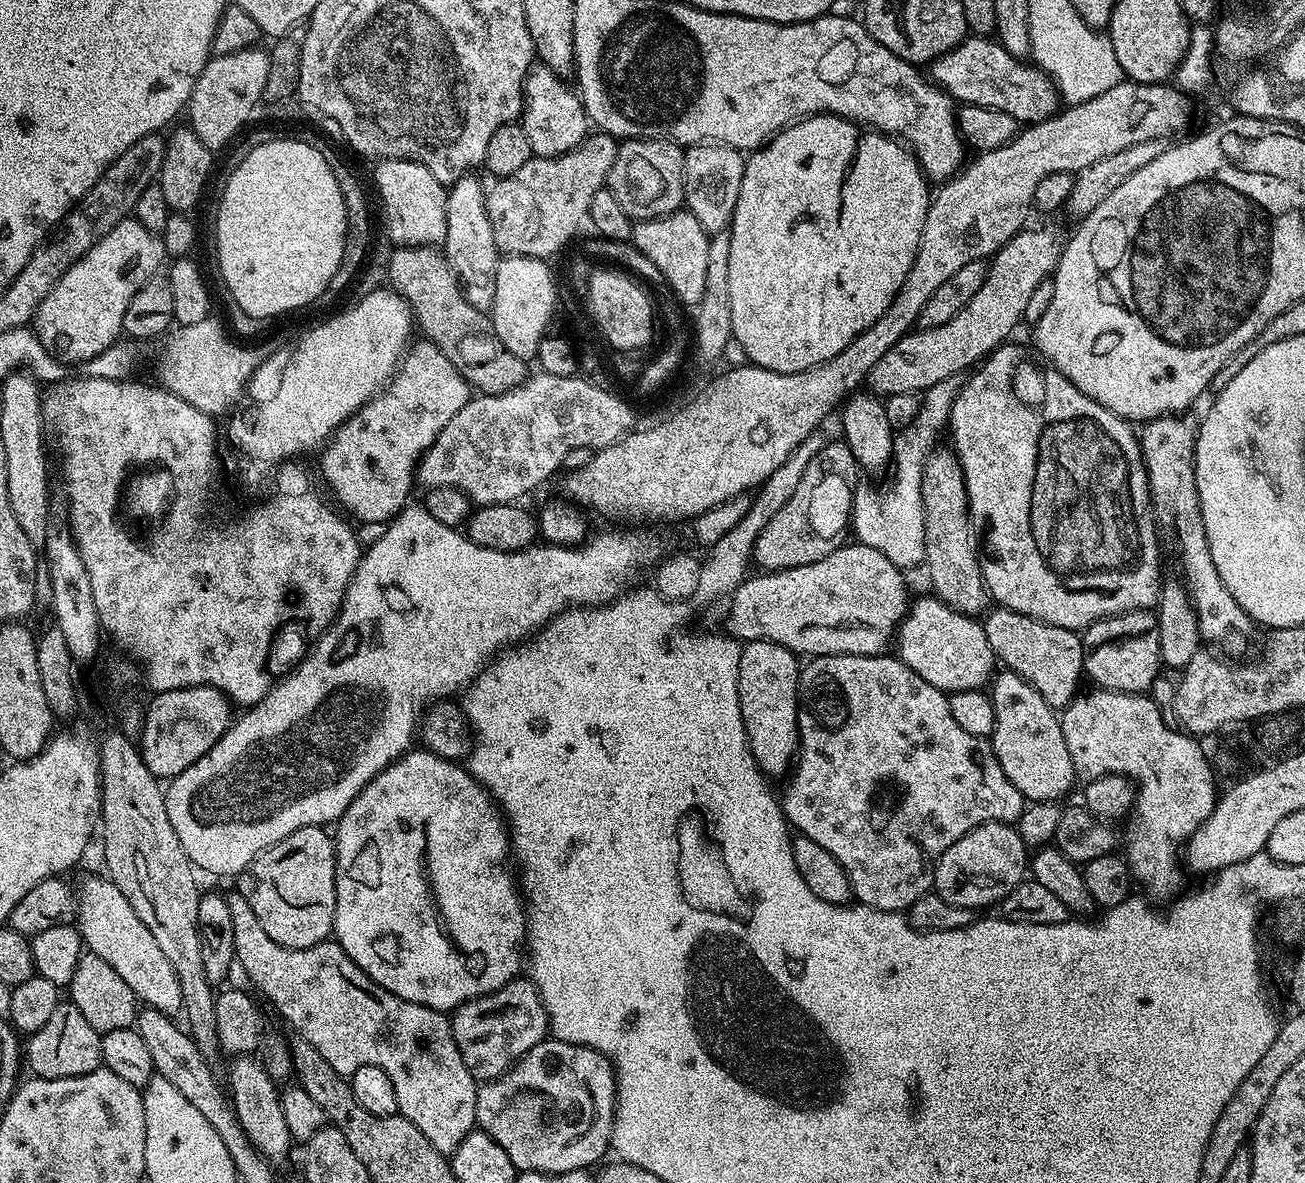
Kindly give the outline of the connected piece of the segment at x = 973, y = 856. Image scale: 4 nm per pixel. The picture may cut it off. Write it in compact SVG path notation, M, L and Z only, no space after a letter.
M986 822L974 830L970 830L954 846L947 848L945 852L934 862L932 870L932 882L937 896L950 902L954 906L962 906L973 910L988 908L991 904L999 905L1007 898L1019 883L1026 879L1026 873L1030 868L1030 849L1022 842L1020 833L1010 824L998 822Z

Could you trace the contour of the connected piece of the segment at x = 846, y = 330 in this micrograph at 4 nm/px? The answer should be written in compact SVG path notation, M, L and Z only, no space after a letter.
M806 116L777 132L771 140L755 149L745 159L742 186L738 190L738 202L732 215L734 227L730 231L728 279L732 335L735 343L740 343L741 350L748 355L747 359L756 367L766 370L801 372L834 358L834 354L846 350L846 346L850 346L850 342L854 342L854 338L858 338L862 330L874 326L874 322L878 322L878 318L886 314L886 306L894 302L894 294L898 294L902 282L906 282L906 274L910 274L910 266L914 266L922 226L926 222L930 203L928 187L930 184L920 169L920 163L901 141L885 136L883 132L869 130L854 120L845 120L843 116Z

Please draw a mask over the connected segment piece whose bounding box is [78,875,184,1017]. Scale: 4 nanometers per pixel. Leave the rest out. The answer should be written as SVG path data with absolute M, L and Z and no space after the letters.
M100 876L86 877L80 888L78 884L78 931L83 947L114 966L122 982L134 990L141 1005L175 1017L183 1009L184 1002L174 966L170 966L166 954L162 954L158 942L154 942L154 934L146 930L142 918L134 914L134 906L126 902L126 894L118 890L115 882Z

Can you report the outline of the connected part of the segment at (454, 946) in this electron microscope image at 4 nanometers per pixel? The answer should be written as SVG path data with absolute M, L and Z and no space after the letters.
M409 750L395 760L390 766L383 768L379 774L374 777L369 784L363 788L358 794L358 798L354 798L354 802L350 802L350 806L340 815L340 819L334 824L334 843L336 846L336 905L334 906L334 926L332 927L334 939L336 943L342 946L342 950L346 950L346 954L361 970L371 978L375 984L382 986L386 990L390 990L390 994L394 994L398 998L402 998L406 1002L414 1002L418 1006L426 1006L432 1008L435 1012L445 1014L451 1013L453 1010L462 1007L466 1002L470 1002L479 996L485 996L491 992L496 992L502 986L506 986L511 980L517 979L522 972L522 953L526 948L526 933L528 931L528 918L526 915L526 901L522 895L521 889L518 887L517 881L514 879L514 872L508 869L508 860L510 864L510 837L505 821L502 819L502 813L493 800L492 795L468 773L467 767L461 766L455 760L447 760L441 756L435 756L430 751Z

